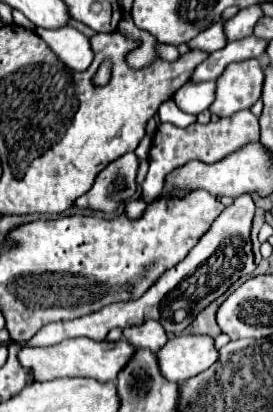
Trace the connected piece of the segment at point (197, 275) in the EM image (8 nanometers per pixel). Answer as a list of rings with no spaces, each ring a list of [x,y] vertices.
[[[240,194],[234,198],[234,202],[224,208],[224,212],[214,220],[208,234],[200,238],[200,242],[192,248],[188,258],[184,262],[178,262],[172,270],[164,272],[154,286],[138,300],[132,302],[118,302],[112,306],[102,308],[100,312],[66,320],[66,322],[52,322],[46,324],[40,332],[36,332],[28,342],[18,342],[20,348],[26,346],[54,346],[70,338],[88,336],[92,340],[104,340],[106,334],[112,328],[126,328],[136,326],[146,320],[158,320],[168,334],[180,334],[210,302],[214,302],[218,296],[222,296],[238,278],[252,274],[256,270],[254,264],[254,252],[252,252],[252,218],[254,218],[256,206],[252,200],[252,194]]]

